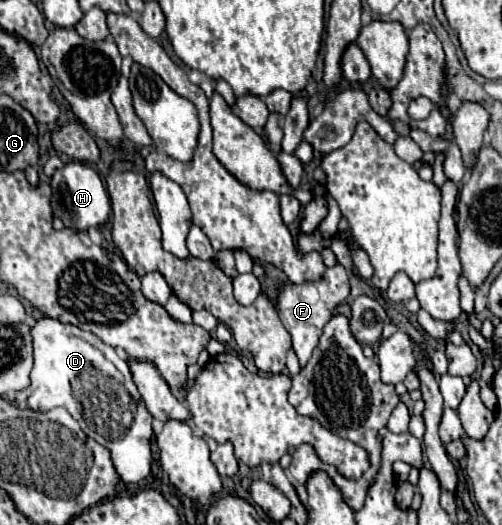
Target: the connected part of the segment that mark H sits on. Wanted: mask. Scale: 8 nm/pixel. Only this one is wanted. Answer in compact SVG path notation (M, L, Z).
M68 162L56 170L50 178L52 186L52 214L64 222L64 228L86 232L88 228L100 228L110 218L110 198L100 176L84 162Z

